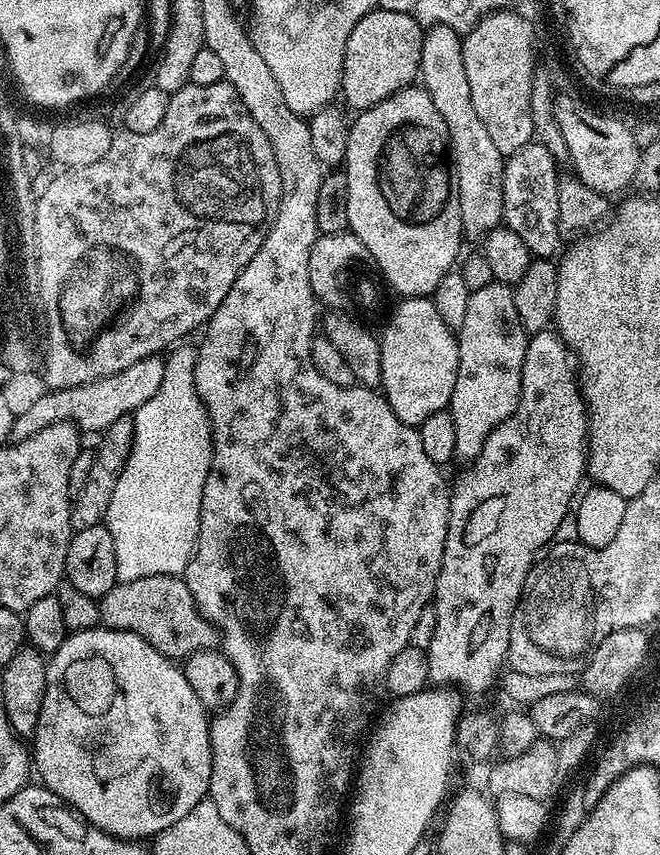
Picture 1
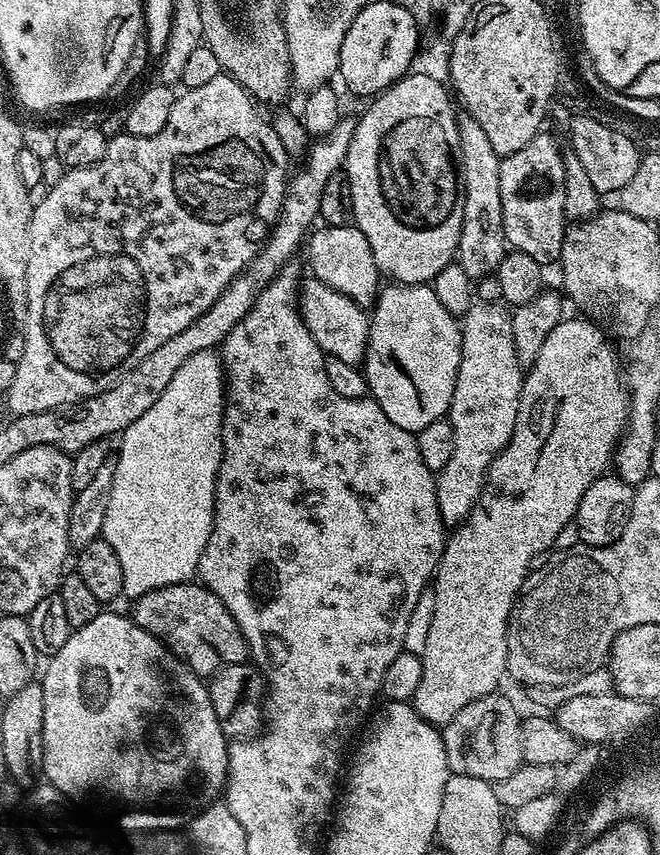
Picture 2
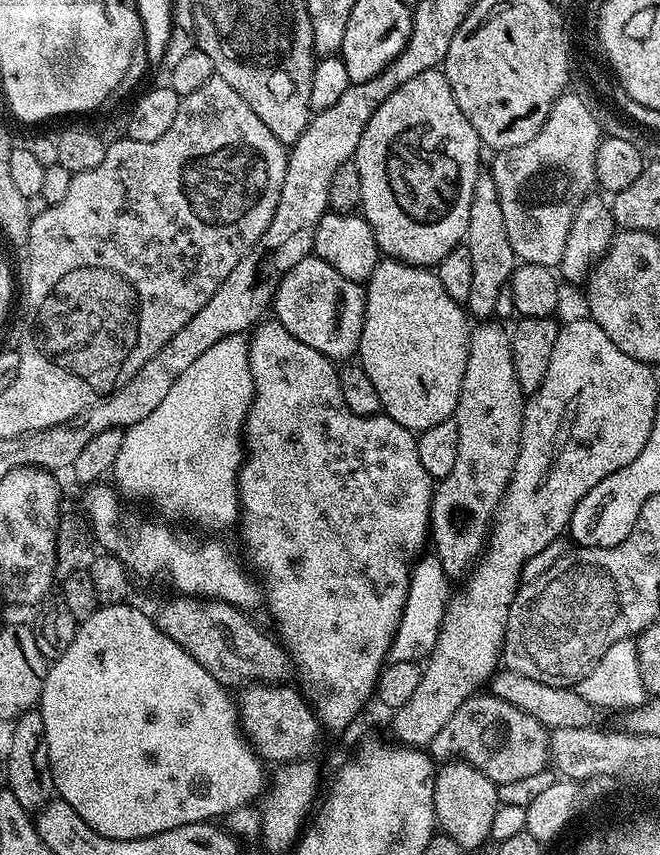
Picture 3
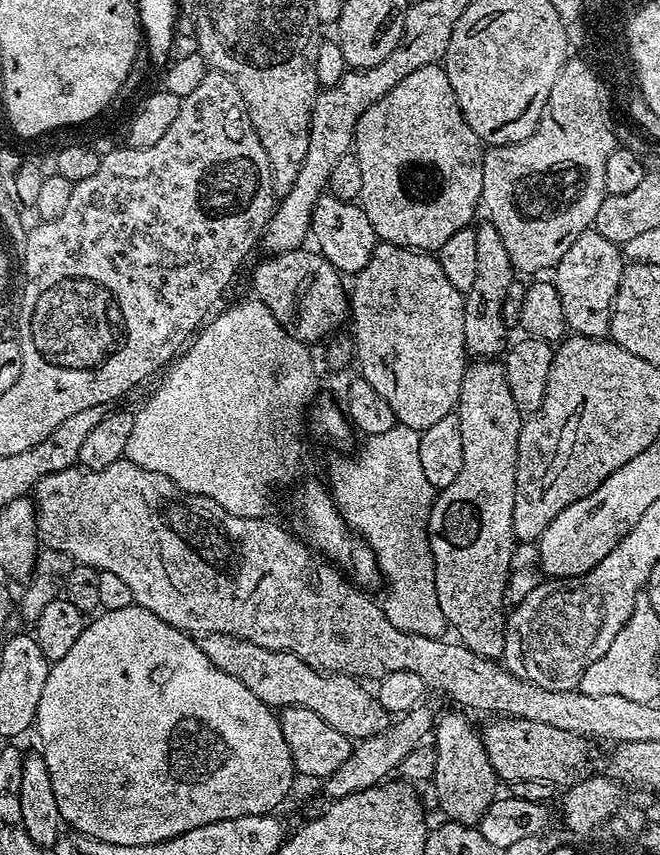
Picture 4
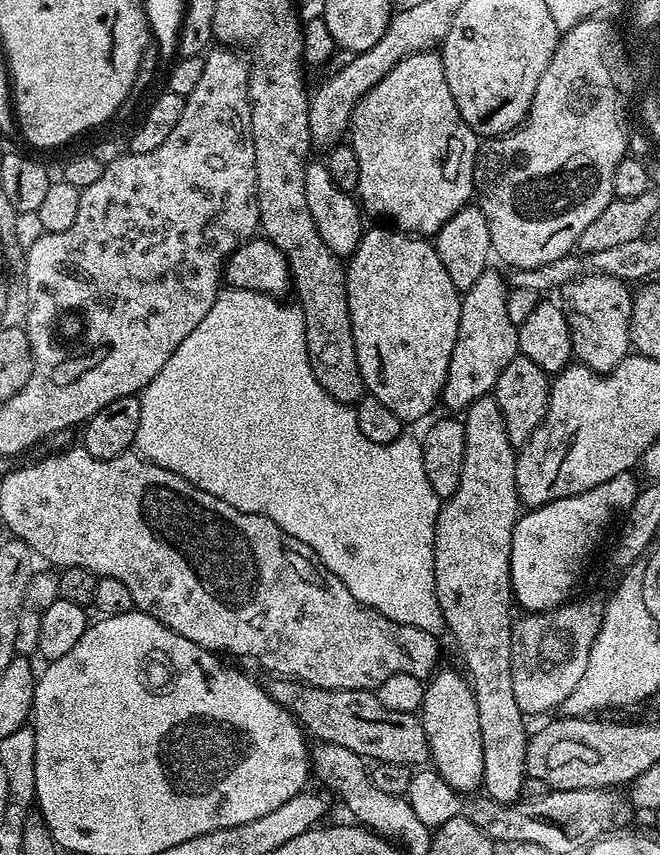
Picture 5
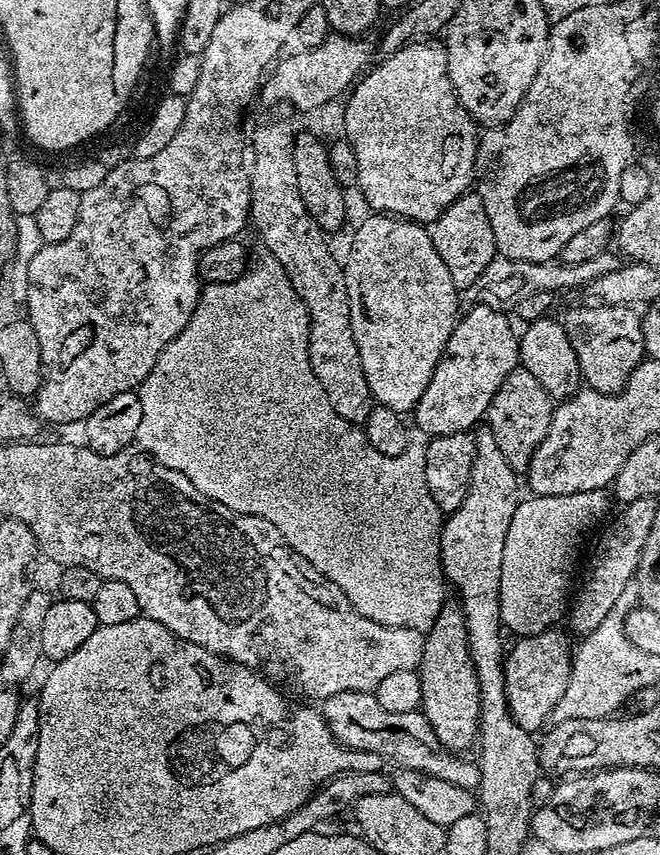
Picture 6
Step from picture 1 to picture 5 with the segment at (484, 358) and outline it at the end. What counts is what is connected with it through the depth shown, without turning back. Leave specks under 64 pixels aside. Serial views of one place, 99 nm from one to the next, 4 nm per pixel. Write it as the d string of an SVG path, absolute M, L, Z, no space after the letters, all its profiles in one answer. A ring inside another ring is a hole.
M486 395L476 400L463 417L466 434L466 454L462 462L462 478L458 490L440 505L434 530L434 582L438 594L438 606L444 615L447 631L452 631L456 648L464 655L464 668L478 702L478 726L482 726L482 750L484 751L483 791L500 804L514 804L521 799L526 773L524 759L528 749L529 729L524 729L526 714L514 702L514 678L512 677L512 625L514 597L510 554L512 535L522 512L520 495L516 489L517 449L506 434L506 422L498 402Z

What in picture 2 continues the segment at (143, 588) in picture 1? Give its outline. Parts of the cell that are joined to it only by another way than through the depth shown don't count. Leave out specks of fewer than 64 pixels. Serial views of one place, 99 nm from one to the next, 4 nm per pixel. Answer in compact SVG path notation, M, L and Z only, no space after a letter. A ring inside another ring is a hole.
M199 582L150 590L146 594L135 597L133 604L136 605L130 609L132 621L142 626L142 630L146 630L154 638L161 640L176 659L182 661L191 672L195 672L201 678L215 676L226 664L242 664L249 659L248 642L242 630L238 630L238 622L234 622L230 610L226 610L226 606L219 598Z

